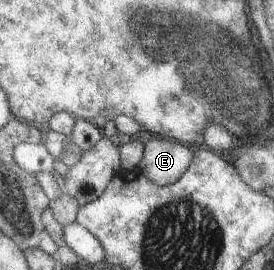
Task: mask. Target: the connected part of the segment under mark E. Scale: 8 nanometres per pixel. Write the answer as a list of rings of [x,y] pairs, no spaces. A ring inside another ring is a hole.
[[[152,135],[144,145],[138,171],[160,186],[172,185],[190,167],[192,149],[160,135]]]

